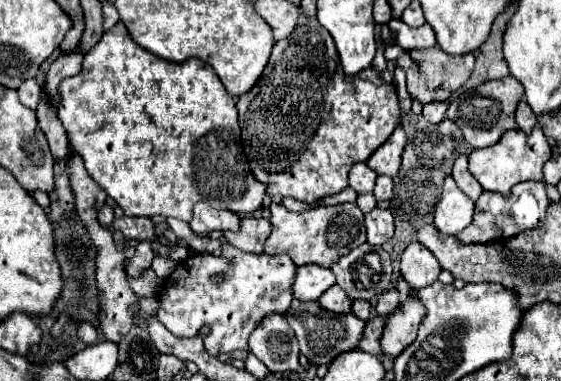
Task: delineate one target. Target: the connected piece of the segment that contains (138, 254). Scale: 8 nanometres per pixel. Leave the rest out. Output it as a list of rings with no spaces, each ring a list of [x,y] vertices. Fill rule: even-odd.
[[[155,237],[153,241],[145,239],[145,241],[141,241],[141,243],[137,245],[135,255],[129,259],[129,265],[125,267],[127,275],[131,275],[131,277],[139,277],[139,275],[141,275],[141,271],[143,271],[143,269],[147,269],[147,267],[151,265],[153,257],[157,255],[157,253],[155,253],[155,249],[153,249],[153,243],[155,243],[155,241],[159,241],[159,237]]]

